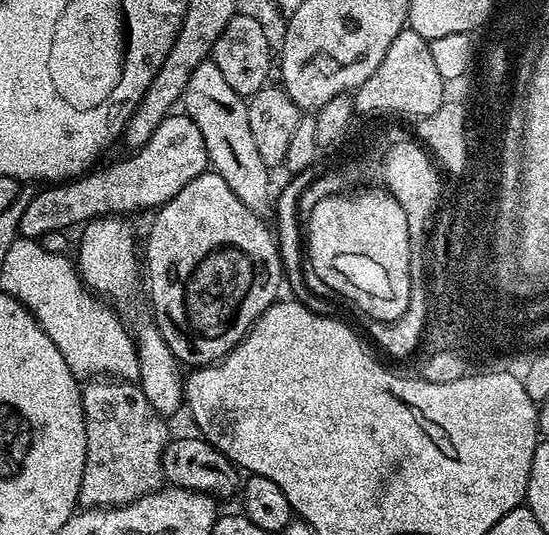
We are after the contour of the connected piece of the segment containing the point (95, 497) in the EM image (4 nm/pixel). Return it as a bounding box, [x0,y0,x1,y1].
[79,379,169,509]

